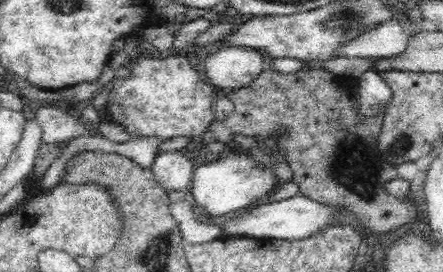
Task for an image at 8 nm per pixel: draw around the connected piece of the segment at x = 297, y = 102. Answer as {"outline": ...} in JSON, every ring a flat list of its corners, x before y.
{"outline":[[264,68,261,74,246,88,228,92,228,97,234,101,236,110,233,116,225,120,214,121,203,136,207,143,232,144,237,143,235,136,258,137,271,139,274,133,284,128,278,145,286,151,286,162,290,166,292,182,298,185,298,195,303,195,326,206,345,208,360,224,376,234,390,232,402,224,410,224,416,220,417,205,411,200,396,198,386,191,388,178,397,176,398,166,393,166,381,160,377,150,377,140,384,124,384,113,370,117,360,113,357,96,360,94,360,84,357,78,344,76,340,78,325,68,316,70,298,70,294,74,277,74]]}

